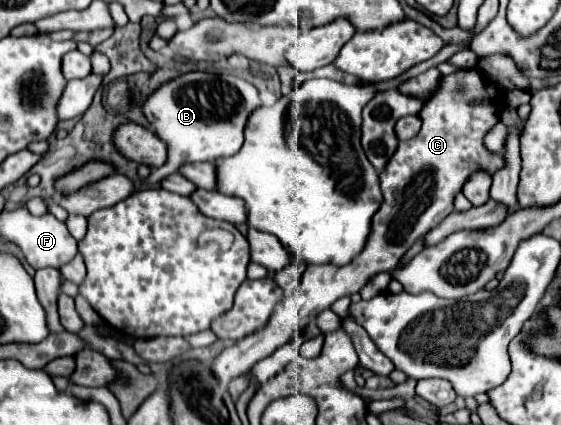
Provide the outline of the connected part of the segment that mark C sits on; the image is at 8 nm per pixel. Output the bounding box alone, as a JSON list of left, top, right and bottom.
[209,69,505,385]

